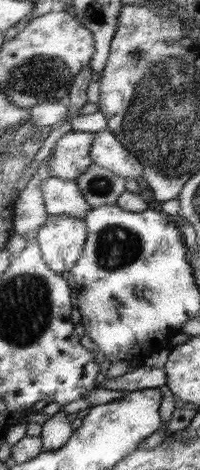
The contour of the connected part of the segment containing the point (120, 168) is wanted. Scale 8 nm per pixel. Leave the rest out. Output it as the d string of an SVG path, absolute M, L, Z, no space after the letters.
M108 129L95 133L90 154L93 163L125 179L143 175L144 163L135 157Z

